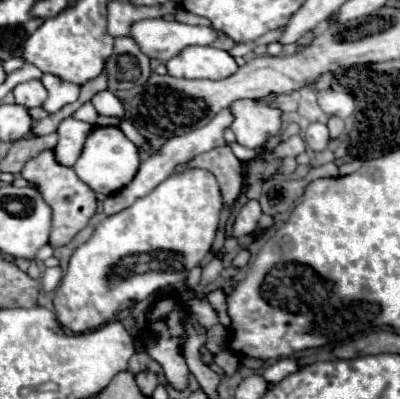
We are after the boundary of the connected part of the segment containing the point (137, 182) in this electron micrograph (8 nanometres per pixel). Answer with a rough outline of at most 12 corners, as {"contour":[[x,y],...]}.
{"contour":[[233,117],[167,139],[141,163],[135,179],[103,201],[105,215],[145,197],[175,165],[225,145]]}

